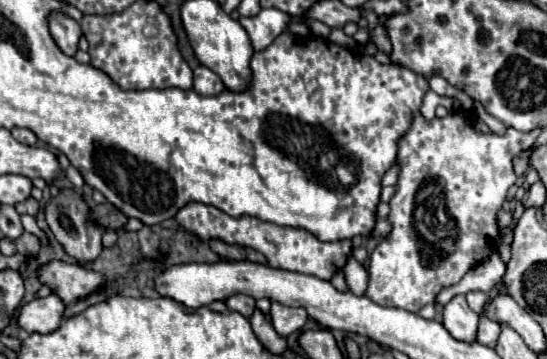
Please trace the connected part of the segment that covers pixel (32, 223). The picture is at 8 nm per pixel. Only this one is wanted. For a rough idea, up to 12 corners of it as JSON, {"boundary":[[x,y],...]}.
{"boundary":[[20,215],[24,229],[46,243],[46,235],[38,229],[32,215]]}

